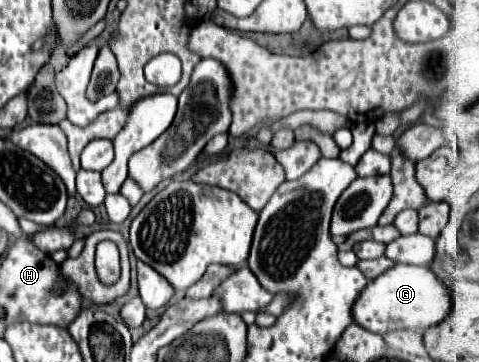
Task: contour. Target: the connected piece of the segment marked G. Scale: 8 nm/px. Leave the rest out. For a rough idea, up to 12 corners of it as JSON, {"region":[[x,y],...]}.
{"region":[[430,267],[372,279],[354,321],[372,333],[426,331],[452,311]]}

